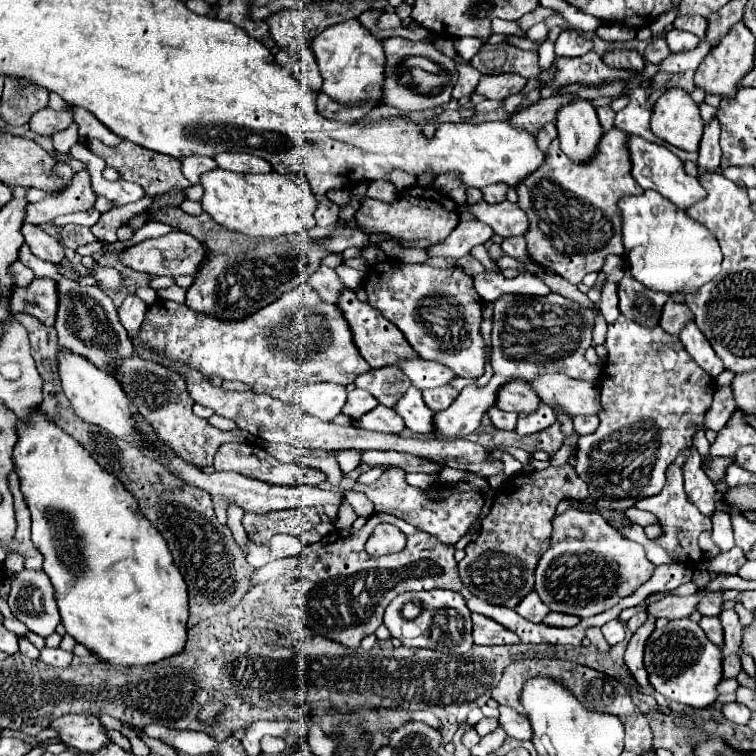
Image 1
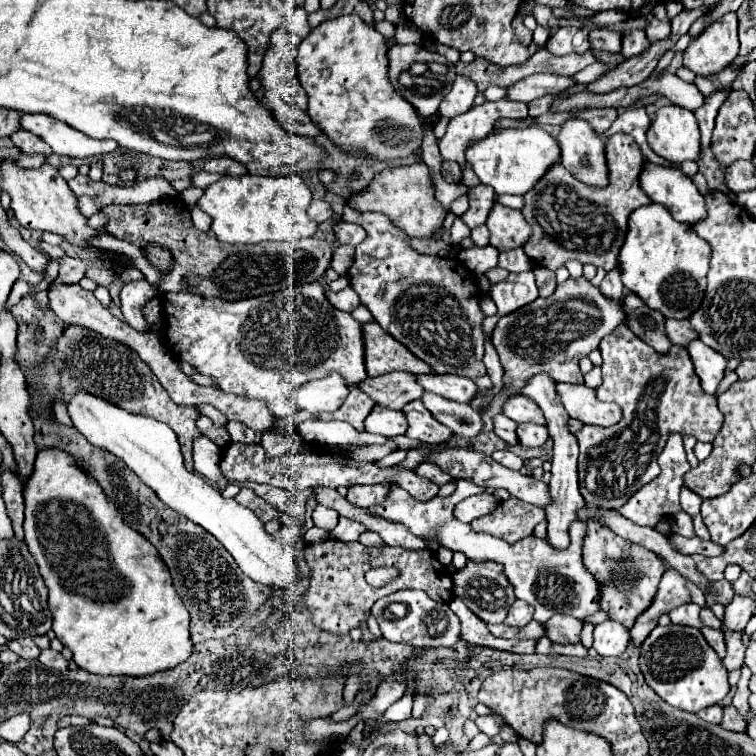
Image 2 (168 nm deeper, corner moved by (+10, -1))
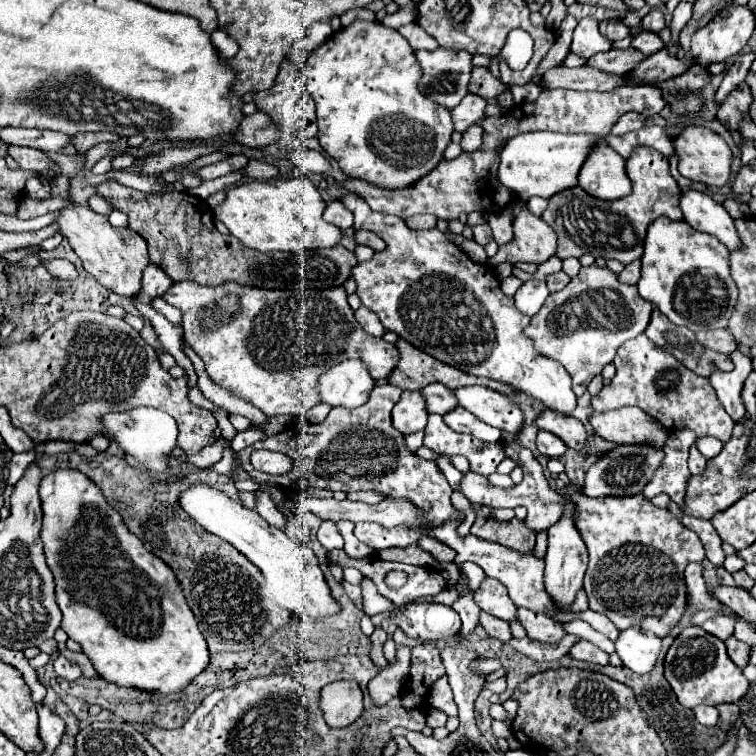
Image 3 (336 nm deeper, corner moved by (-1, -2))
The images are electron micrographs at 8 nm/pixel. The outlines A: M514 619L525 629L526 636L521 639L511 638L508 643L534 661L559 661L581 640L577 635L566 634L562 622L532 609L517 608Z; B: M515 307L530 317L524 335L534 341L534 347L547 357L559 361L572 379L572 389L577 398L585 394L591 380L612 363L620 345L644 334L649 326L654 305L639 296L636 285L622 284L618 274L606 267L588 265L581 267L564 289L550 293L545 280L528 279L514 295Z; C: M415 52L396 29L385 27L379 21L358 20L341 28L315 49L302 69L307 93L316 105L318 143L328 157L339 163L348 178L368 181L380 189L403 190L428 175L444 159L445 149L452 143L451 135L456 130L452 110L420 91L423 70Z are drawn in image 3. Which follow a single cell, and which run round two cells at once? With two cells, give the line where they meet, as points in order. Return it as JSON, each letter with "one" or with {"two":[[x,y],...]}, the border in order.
{"A":{"two":[[565,633],[556,643],[543,642],[525,636]]},"B":{"two":[[550,293],[538,310],[530,317]]},"C":"one"}

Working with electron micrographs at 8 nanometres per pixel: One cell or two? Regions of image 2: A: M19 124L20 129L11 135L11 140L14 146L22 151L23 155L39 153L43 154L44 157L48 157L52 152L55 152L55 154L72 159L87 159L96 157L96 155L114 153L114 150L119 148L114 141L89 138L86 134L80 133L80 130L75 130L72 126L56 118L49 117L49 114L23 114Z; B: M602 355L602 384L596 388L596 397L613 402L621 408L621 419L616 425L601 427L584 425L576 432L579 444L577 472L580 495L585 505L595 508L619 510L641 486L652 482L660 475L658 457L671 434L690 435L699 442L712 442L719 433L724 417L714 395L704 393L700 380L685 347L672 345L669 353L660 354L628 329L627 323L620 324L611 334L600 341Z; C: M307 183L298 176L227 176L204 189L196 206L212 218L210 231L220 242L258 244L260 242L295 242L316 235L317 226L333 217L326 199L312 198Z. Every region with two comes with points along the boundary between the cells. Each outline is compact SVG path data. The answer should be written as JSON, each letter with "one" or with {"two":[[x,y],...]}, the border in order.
{"A":{"two":[[20,128],[35,133],[53,151]]},"B":"one","C":{"two":[[312,198],[306,213],[317,224]]}}

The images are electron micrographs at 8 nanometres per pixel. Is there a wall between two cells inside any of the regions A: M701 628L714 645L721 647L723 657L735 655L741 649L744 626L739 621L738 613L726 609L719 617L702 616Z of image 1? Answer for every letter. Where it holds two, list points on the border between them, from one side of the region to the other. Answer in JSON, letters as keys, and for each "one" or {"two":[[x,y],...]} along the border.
{"A":{"two":[[719,617],[723,629],[721,648]]}}

